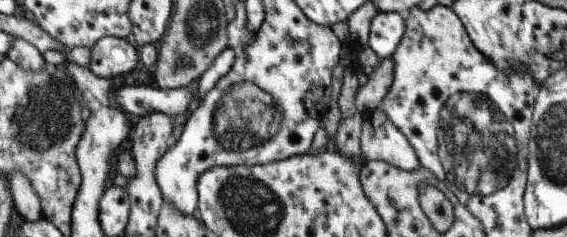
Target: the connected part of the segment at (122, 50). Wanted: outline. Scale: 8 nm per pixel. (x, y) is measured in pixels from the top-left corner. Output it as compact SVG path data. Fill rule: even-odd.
M102 37L89 50L86 66L99 78L118 82L123 73L134 71L137 64L135 45L129 38Z

